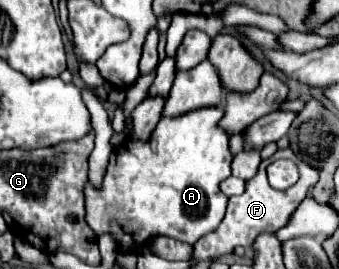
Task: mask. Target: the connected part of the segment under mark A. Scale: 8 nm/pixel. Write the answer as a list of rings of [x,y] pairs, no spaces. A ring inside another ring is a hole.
[[[208,107],[208,109],[198,109],[198,111],[184,113],[184,115],[174,117],[174,119],[160,119],[160,123],[156,125],[156,129],[154,129],[152,135],[150,135],[150,141],[146,141],[146,143],[126,143],[126,147],[120,147],[120,149],[112,151],[110,161],[108,161],[108,167],[106,167],[106,173],[104,173],[104,179],[102,179],[102,185],[100,185],[100,187],[94,187],[94,185],[88,181],[86,187],[84,187],[86,223],[88,223],[88,227],[90,227],[98,237],[100,237],[100,235],[110,235],[116,245],[122,245],[124,249],[130,249],[130,251],[142,247],[148,239],[158,237],[158,235],[174,237],[174,239],[180,237],[180,241],[196,243],[204,233],[214,231],[214,229],[220,225],[220,221],[224,219],[224,213],[226,213],[228,197],[220,191],[220,181],[224,181],[226,177],[230,177],[230,161],[232,161],[232,155],[230,155],[230,151],[228,151],[228,135],[218,127],[218,121],[220,121],[222,113],[224,113],[222,107]]]

